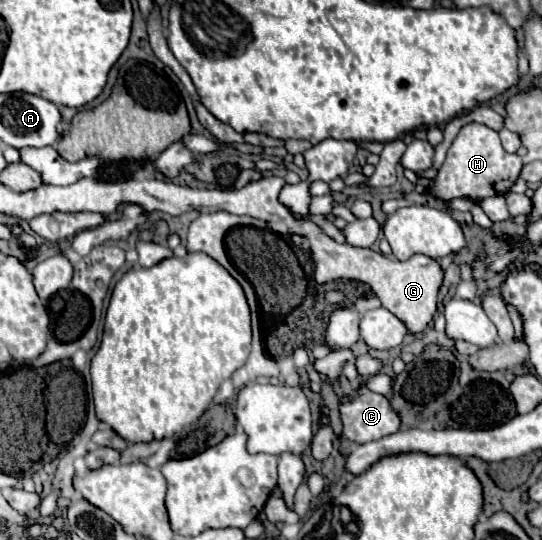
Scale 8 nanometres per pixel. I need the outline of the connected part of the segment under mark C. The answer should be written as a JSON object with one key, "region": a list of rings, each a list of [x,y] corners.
{"region":[[[366,383],[358,385],[352,399],[342,399],[338,411],[342,419],[342,437],[358,445],[400,431],[400,415],[392,409],[390,399],[372,393]]]}

